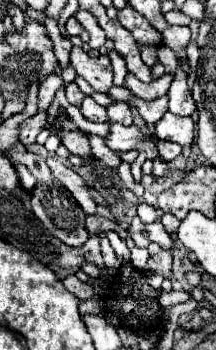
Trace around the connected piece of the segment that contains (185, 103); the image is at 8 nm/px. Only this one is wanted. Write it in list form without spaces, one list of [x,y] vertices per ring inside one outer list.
[[[177,69],[175,79],[173,79],[171,87],[169,87],[167,97],[169,97],[169,111],[171,111],[171,113],[185,117],[185,115],[191,115],[191,113],[195,111],[195,101],[193,101],[193,97],[191,97],[189,87],[187,87],[185,71]]]

